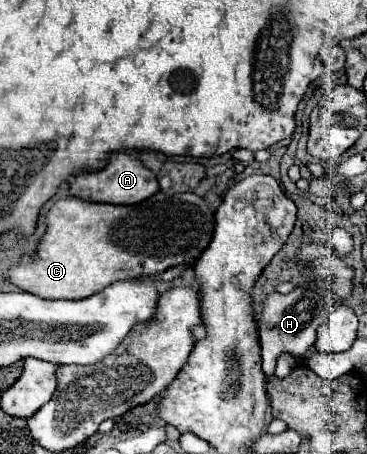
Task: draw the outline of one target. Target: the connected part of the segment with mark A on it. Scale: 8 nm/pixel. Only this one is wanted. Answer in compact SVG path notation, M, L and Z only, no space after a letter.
M111 152L107 156L107 164L103 170L91 170L71 176L69 180L69 192L75 198L87 200L87 202L103 202L103 204L139 204L145 198L153 196L159 190L155 174L147 170L135 156L127 152Z

